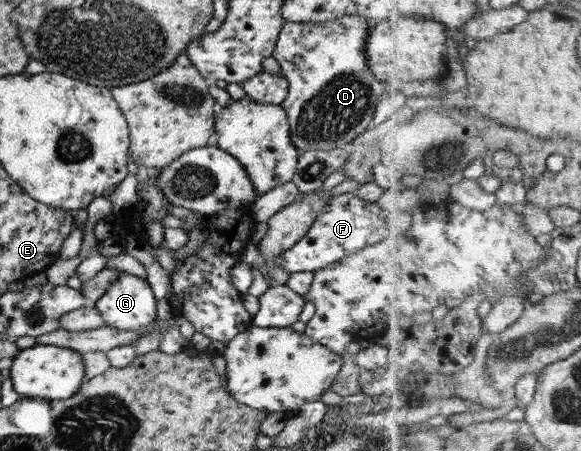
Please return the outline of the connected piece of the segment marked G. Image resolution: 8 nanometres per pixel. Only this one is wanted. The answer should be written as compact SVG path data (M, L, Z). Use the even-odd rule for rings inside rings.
M121 271L92 305L107 327L132 331L155 319L155 301L145 279Z

